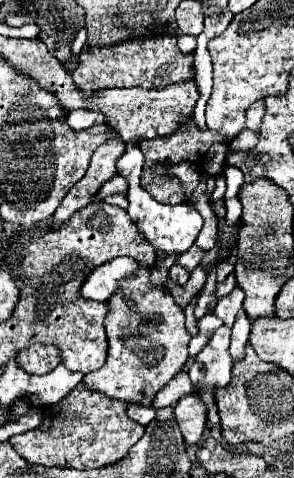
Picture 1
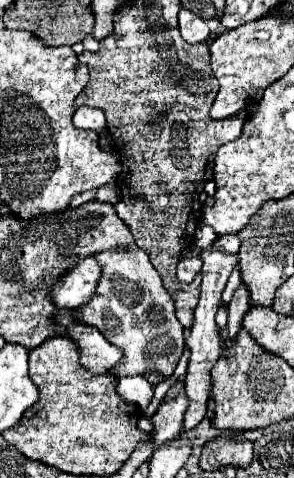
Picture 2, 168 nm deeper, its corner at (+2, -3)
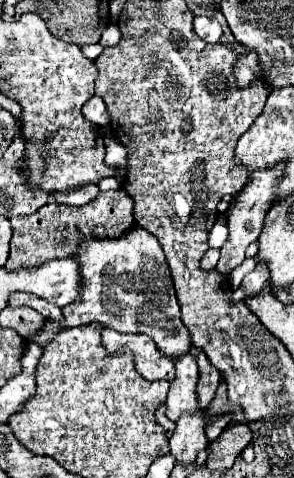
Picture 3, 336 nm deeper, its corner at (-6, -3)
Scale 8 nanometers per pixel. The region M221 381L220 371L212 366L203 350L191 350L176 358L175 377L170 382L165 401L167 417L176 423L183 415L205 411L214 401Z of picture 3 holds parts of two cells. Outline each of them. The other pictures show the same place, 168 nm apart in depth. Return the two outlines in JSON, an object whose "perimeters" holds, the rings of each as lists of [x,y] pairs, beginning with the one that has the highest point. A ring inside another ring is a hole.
{"perimeters":[[[[196,350],[175,359],[175,377],[165,401],[167,417],[178,422],[183,415],[199,412],[197,385],[199,369]]],[[[196,350],[199,369],[197,396],[199,411],[205,411],[214,401],[217,388],[222,381],[220,371],[214,366],[203,350]]]]}

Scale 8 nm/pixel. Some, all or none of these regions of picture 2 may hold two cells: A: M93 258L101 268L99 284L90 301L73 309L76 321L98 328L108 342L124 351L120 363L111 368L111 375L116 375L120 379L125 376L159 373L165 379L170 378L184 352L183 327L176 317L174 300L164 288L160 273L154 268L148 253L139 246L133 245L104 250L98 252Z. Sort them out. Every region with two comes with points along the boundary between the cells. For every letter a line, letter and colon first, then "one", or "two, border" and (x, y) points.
A: one

